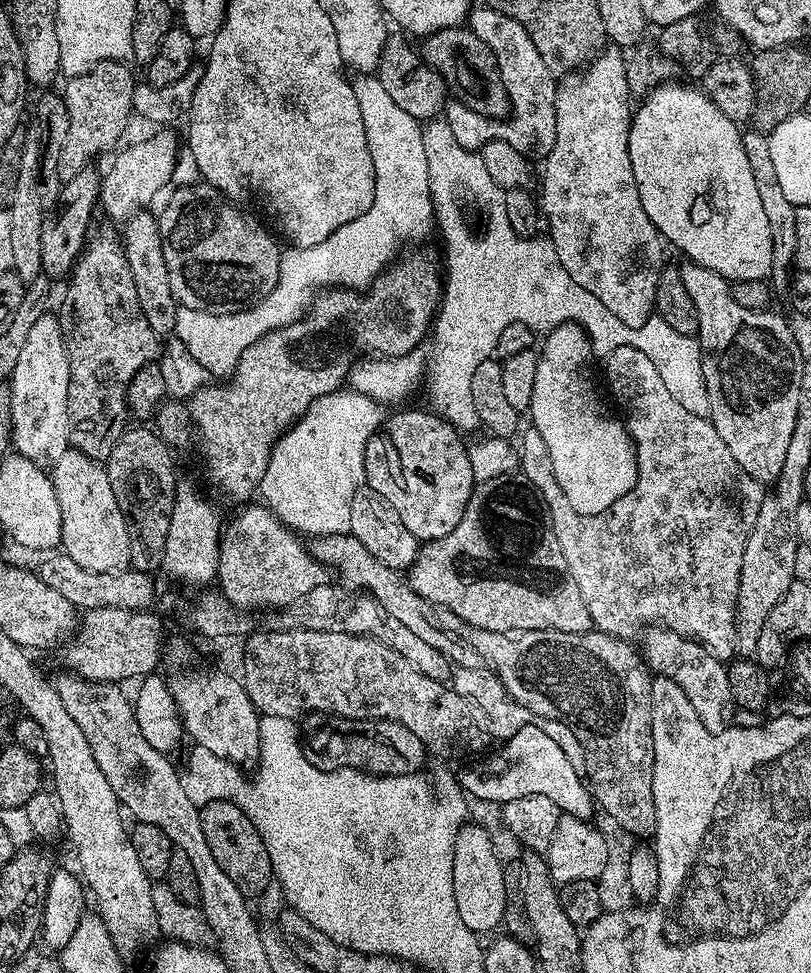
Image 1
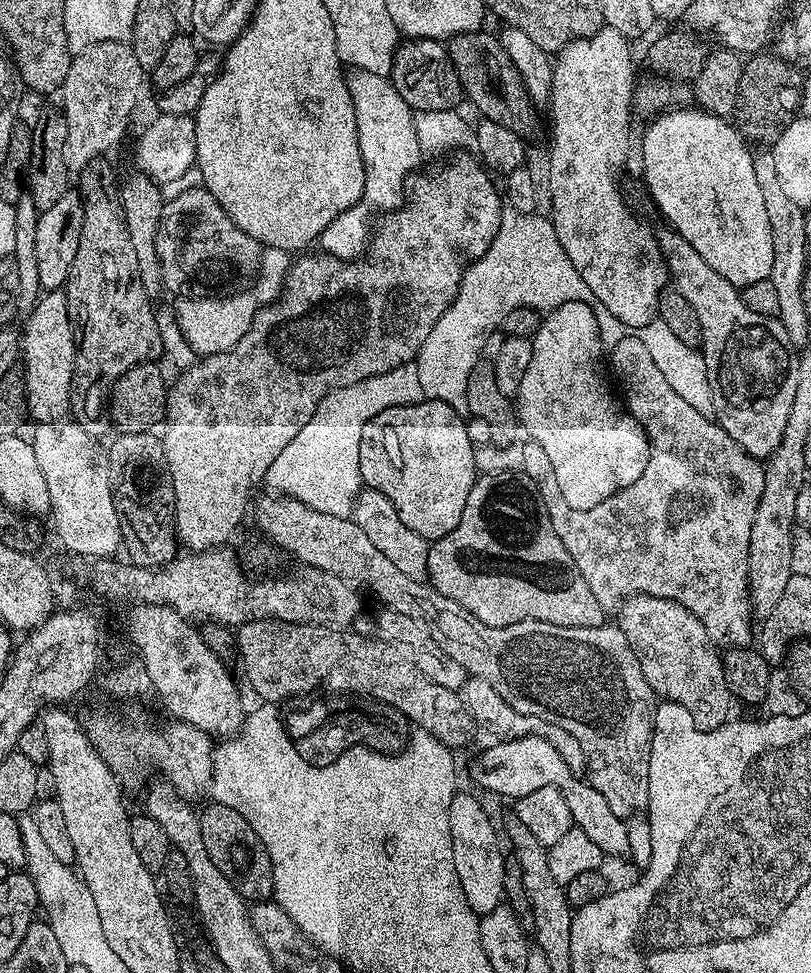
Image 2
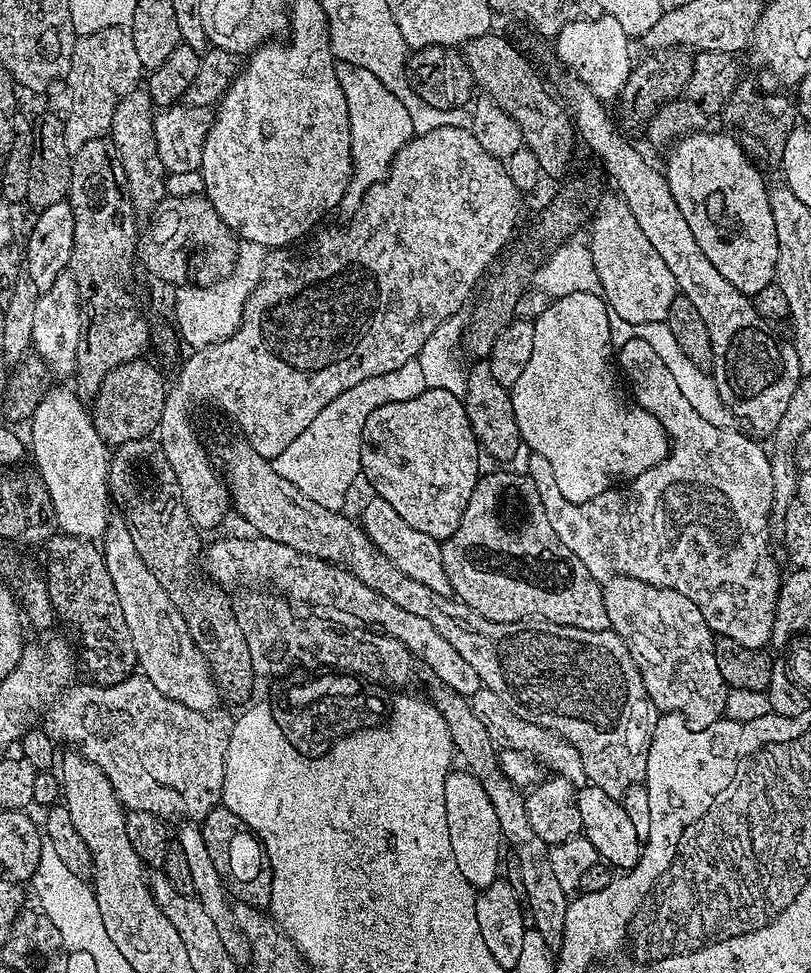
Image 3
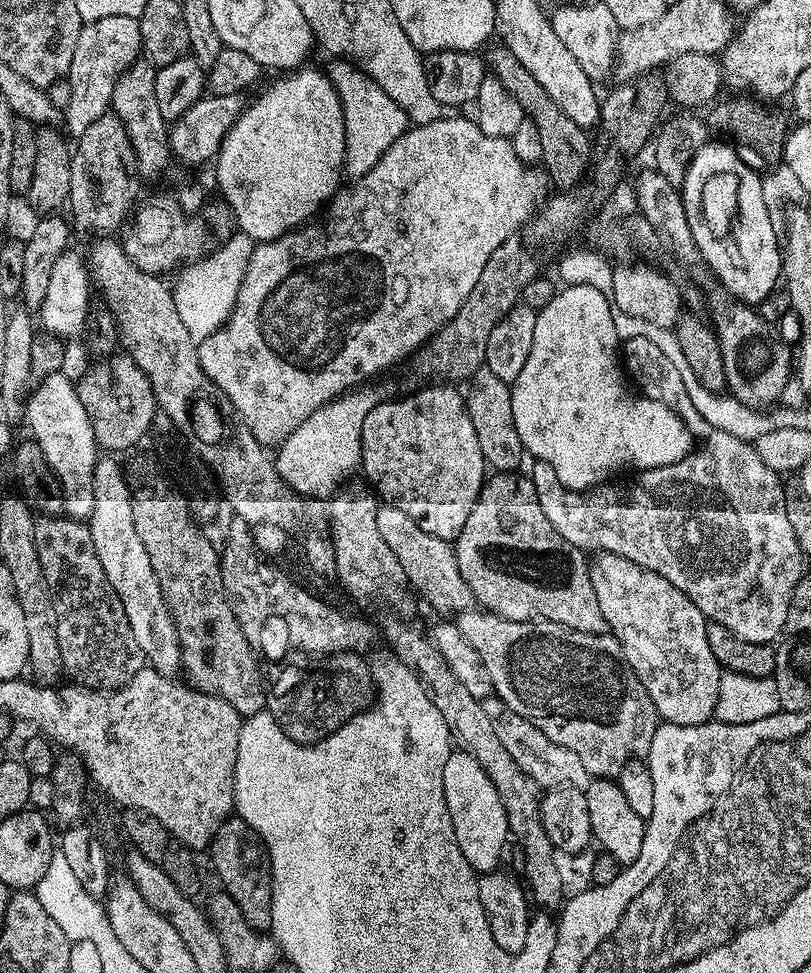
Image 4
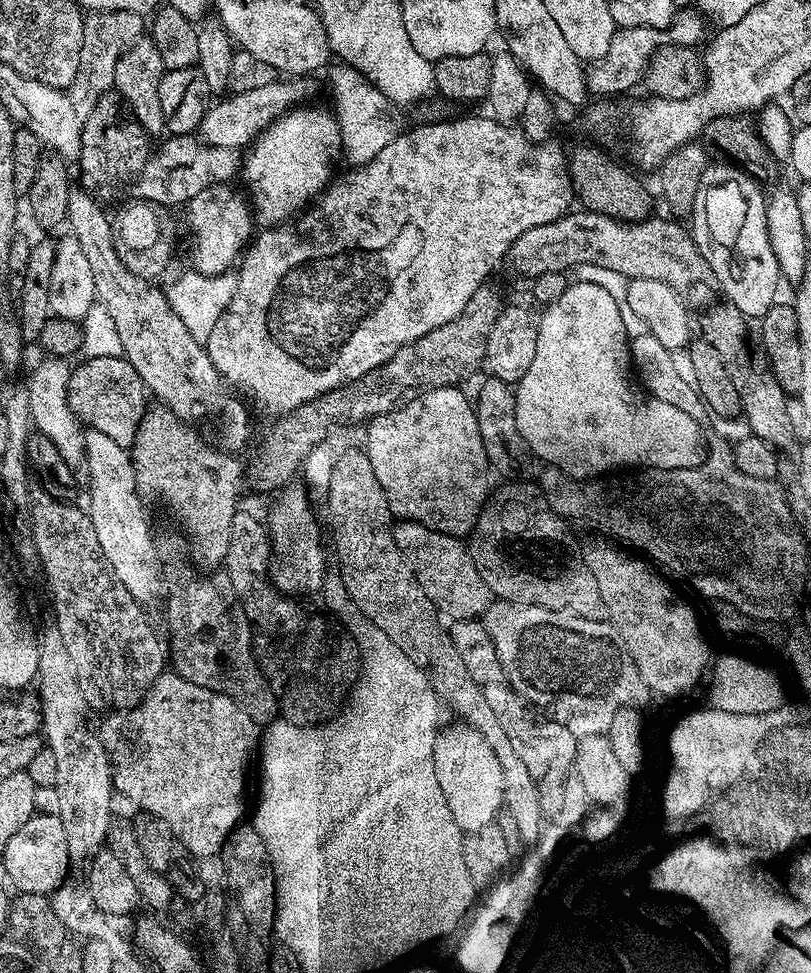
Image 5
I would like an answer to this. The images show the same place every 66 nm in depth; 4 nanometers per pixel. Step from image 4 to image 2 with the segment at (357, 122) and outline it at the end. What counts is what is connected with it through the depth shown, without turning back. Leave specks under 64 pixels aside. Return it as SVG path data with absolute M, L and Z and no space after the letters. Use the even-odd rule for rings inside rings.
M351 68L345 73L345 80L354 104L354 118L358 122L358 150L362 150L366 186L363 201L330 222L322 237L322 245L332 258L360 258L370 244L368 208L387 214L404 203L406 181L421 167L422 153L414 126L414 111L402 100L389 77Z

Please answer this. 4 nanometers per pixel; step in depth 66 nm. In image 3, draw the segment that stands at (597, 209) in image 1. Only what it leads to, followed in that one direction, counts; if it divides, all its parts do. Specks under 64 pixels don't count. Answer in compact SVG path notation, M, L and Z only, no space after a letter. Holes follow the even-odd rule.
M597 14L583 20L569 20L568 23L562 26L562 30L554 38L554 44L556 44L556 54L561 62L573 72L569 73L579 83L585 84L600 101L615 101L619 97L622 86L626 86L626 78L632 73L634 57L632 57L631 50L628 49L630 37L626 34L626 30L622 30L622 25L615 18ZM619 203L616 204L601 212L599 209L590 220L592 237L587 237L586 243L594 262L595 283L611 314L618 318L630 324L667 321L670 302L674 302L678 294L674 274L670 274L666 262L658 258L658 250L650 246L650 238L638 230L634 214L630 214L630 210Z

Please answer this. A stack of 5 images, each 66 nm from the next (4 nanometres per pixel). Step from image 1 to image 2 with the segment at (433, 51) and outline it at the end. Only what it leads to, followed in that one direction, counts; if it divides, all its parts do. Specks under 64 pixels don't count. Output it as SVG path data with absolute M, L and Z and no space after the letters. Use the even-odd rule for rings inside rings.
M484 31L459 32L446 44L463 95L481 112L479 115L483 119L493 120L521 134L532 132L536 128L537 105L530 102L526 86L510 62L510 54L506 54L495 35Z

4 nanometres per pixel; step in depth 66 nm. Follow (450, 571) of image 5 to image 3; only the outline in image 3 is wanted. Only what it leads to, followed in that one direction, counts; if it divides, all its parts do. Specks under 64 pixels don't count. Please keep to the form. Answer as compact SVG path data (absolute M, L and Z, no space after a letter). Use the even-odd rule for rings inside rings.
M373 495L371 499L364 508L362 527L365 534L372 539L374 547L382 550L382 554L386 554L386 558L390 558L390 562L394 562L394 566L402 570L402 574L414 578L414 582L422 582L422 586L430 586L430 590L443 596L449 595L452 587L442 562L441 541L430 538L430 534L422 534L422 530L414 530L414 526L410 526L410 522L405 522L398 510L390 506L390 502L377 495Z

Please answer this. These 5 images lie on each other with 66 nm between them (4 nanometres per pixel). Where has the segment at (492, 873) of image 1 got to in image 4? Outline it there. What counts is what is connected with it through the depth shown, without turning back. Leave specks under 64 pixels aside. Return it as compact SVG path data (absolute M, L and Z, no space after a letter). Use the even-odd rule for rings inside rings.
M454 750L446 758L446 770L442 770L442 790L446 794L446 810L450 810L450 822L454 822L454 838L458 838L458 850L462 850L466 862L470 862L477 874L497 871L501 867L500 858L502 862L510 833L506 822L506 808L502 806L502 798L498 798L494 782L490 782L490 774L486 774L486 770L478 766L470 753Z

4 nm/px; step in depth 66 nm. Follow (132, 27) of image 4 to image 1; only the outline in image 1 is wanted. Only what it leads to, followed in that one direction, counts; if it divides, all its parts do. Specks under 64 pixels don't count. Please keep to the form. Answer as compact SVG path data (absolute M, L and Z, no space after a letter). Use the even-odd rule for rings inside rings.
M104 60L93 66L89 72L71 77L67 81L69 84L62 88L70 118L70 130L66 134L66 142L62 142L62 154L58 154L60 181L74 178L78 170L93 163L95 156L102 155L107 148L115 149L121 143L120 135L127 130L128 119L133 119L134 116L132 95L138 83L137 77L132 77L128 66L119 60Z

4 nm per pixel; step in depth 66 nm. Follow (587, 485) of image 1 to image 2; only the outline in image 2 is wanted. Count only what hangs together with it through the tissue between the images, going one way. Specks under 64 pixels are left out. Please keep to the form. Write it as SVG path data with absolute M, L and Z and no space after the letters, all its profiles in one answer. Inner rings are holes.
M579 300L552 309L541 319L540 328L531 341L530 367L526 369L522 386L518 386L518 394L514 398L518 424L528 431L526 436L529 441L546 450L567 505L574 510L586 510L588 504L604 500L604 496L609 496L616 492L616 488L628 485L628 480L636 480L636 476L640 476L640 471L644 469L644 435L640 436L643 427L618 399L606 375L605 361L604 364L600 361L606 347L600 340L599 324L591 303Z

